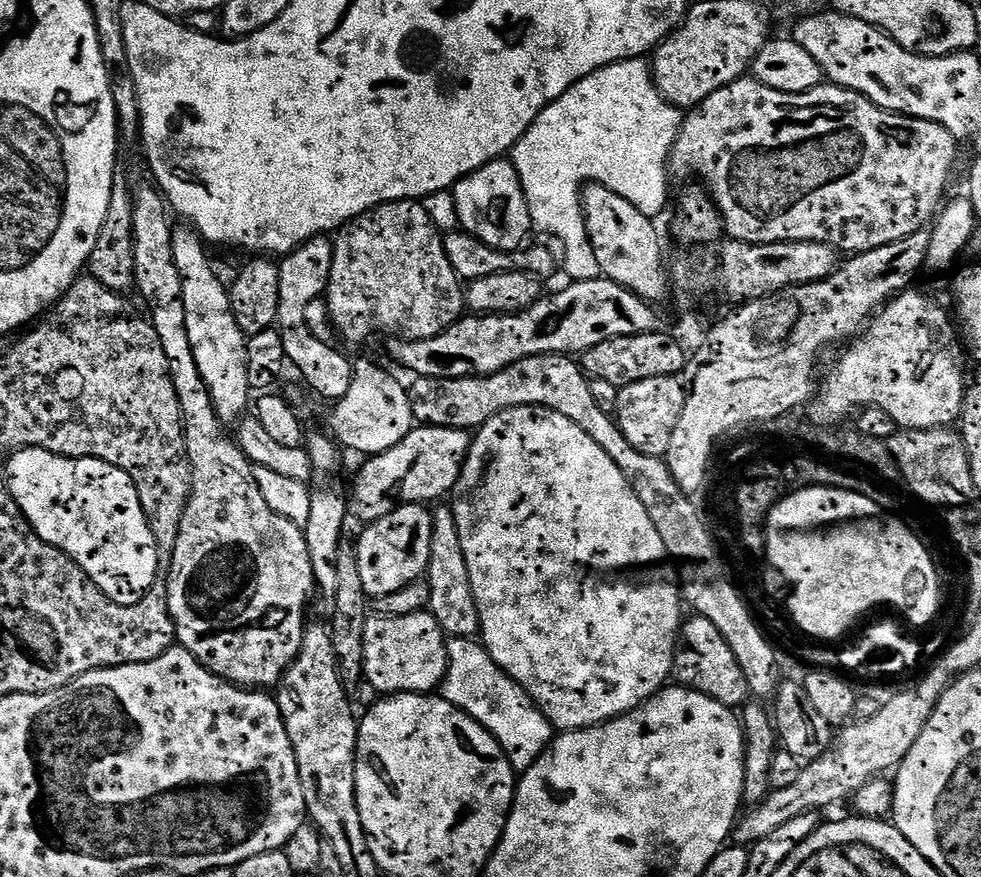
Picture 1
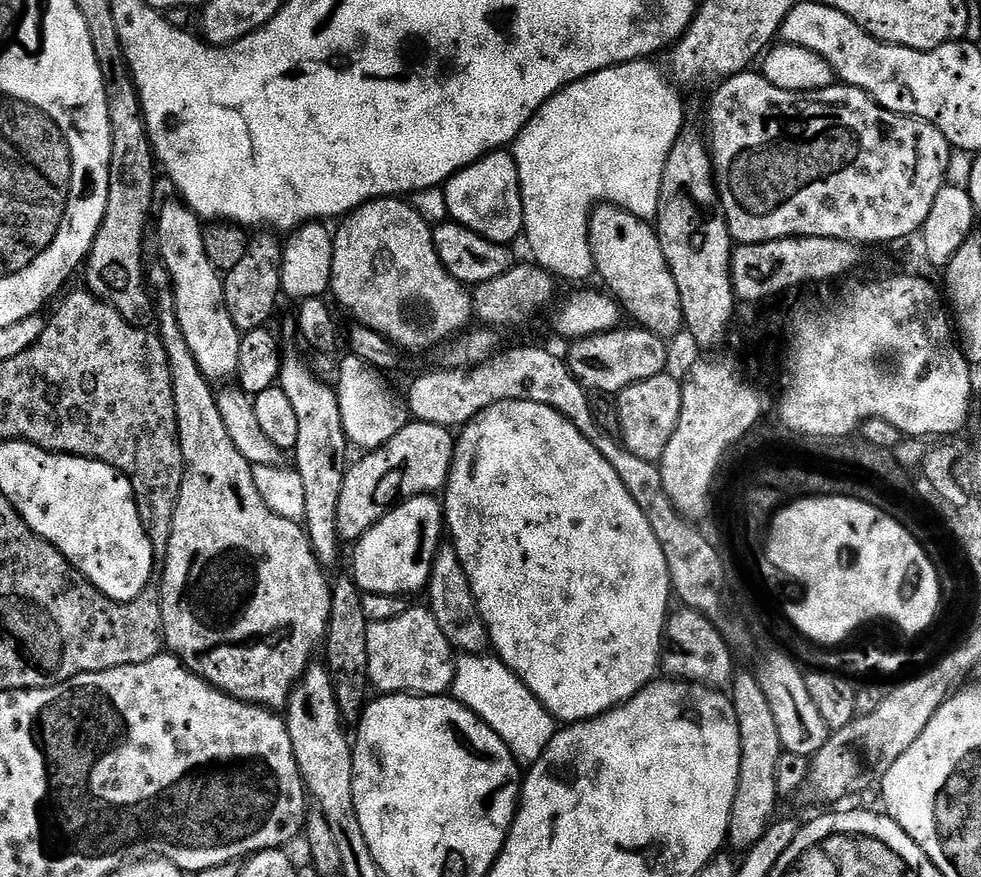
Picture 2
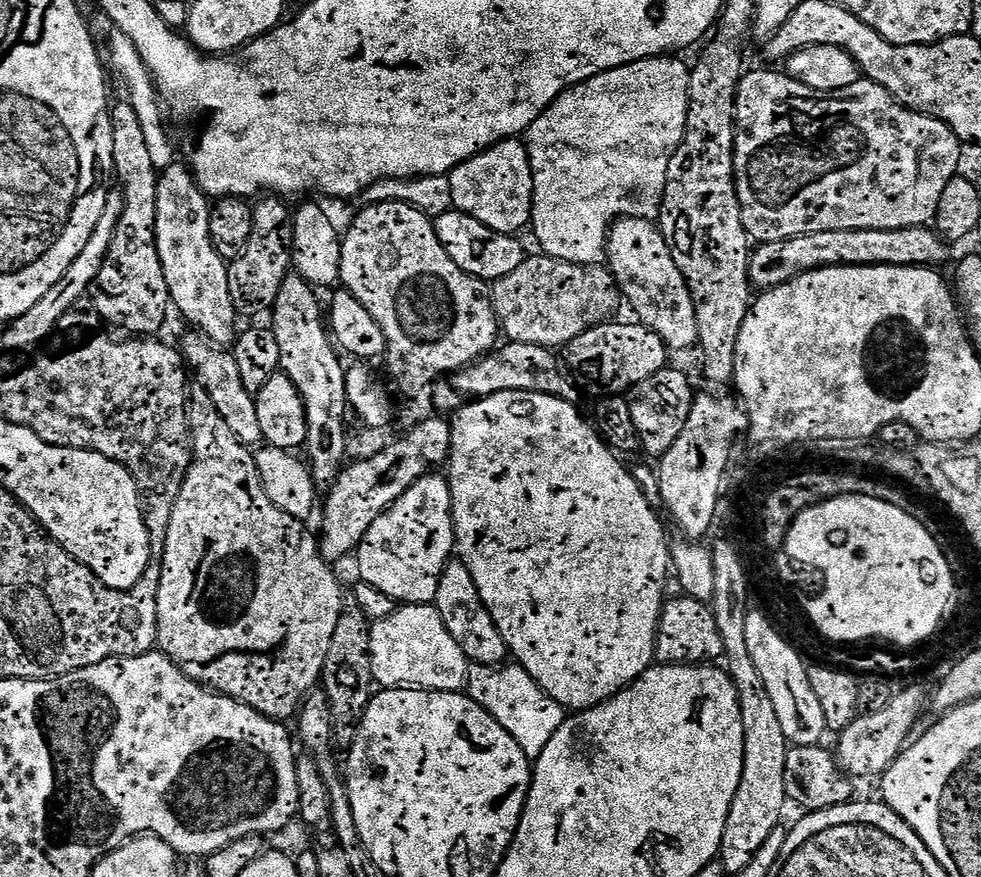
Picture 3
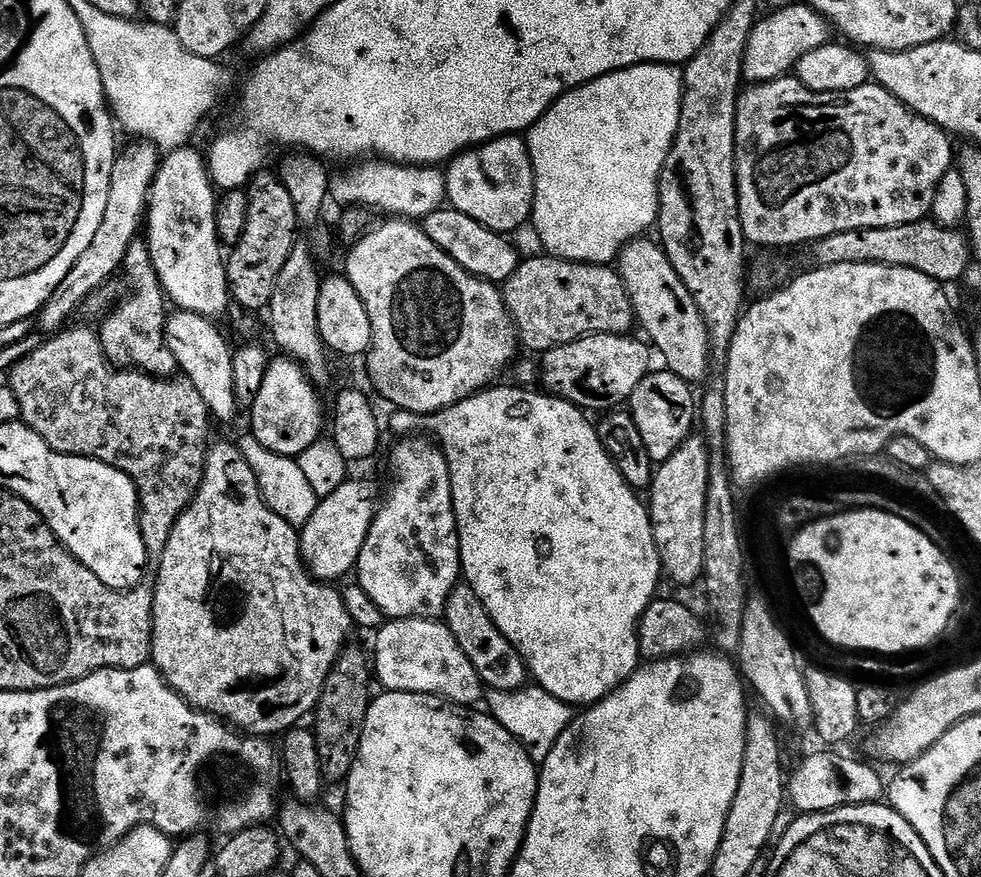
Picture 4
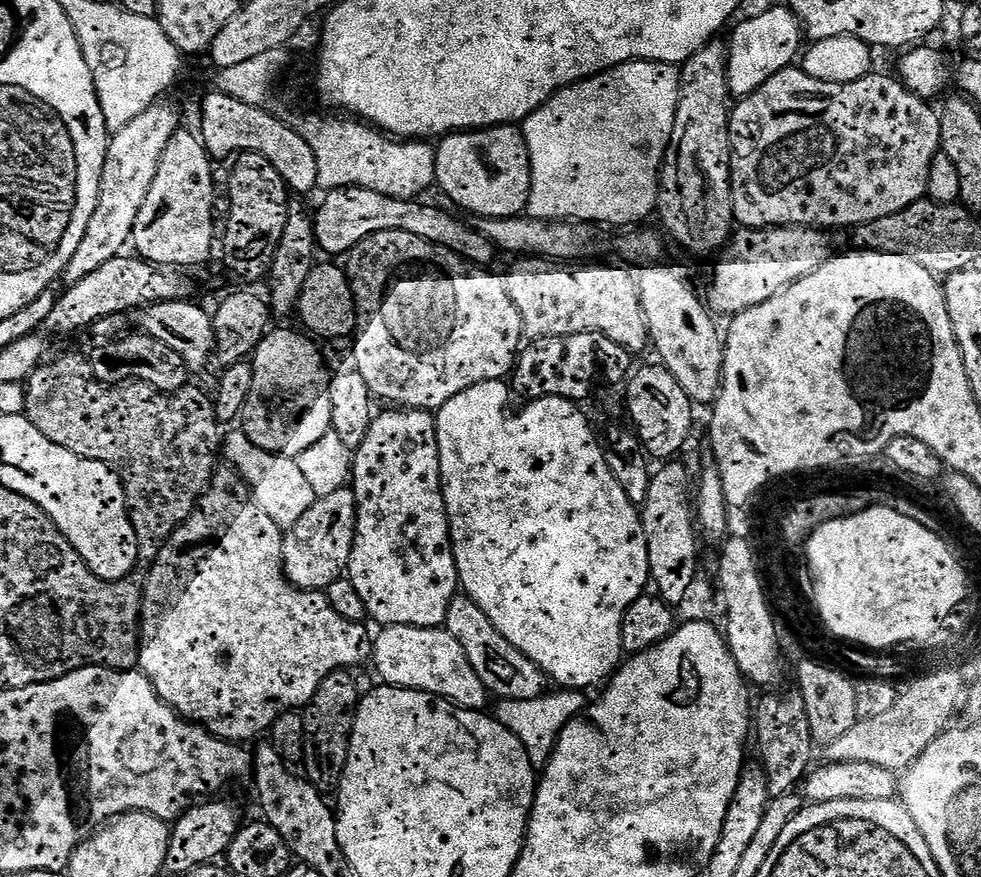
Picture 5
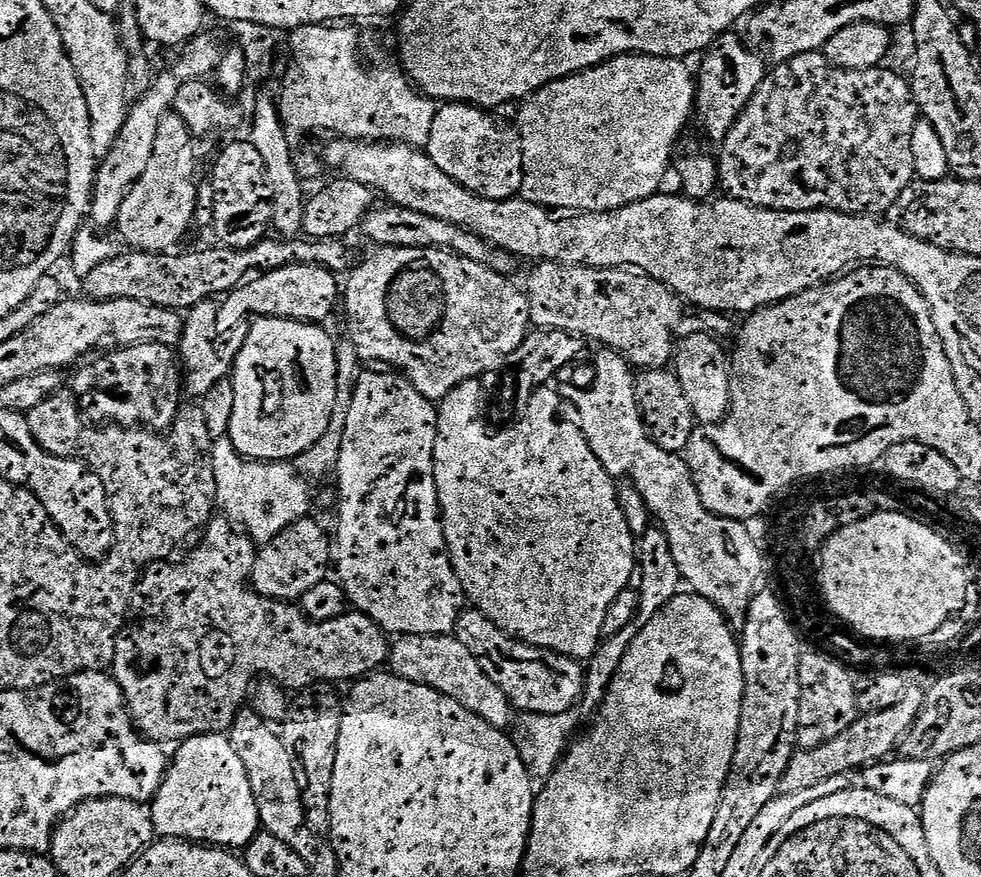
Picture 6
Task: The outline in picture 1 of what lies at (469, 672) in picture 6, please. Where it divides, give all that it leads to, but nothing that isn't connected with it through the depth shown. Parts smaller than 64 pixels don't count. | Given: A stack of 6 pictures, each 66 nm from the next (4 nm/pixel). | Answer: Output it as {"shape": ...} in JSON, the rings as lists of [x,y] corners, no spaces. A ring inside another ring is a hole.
{"shape":[[[428,610],[402,617],[369,615],[362,661],[367,683],[380,694],[435,693],[448,672],[448,641],[444,629]]]}

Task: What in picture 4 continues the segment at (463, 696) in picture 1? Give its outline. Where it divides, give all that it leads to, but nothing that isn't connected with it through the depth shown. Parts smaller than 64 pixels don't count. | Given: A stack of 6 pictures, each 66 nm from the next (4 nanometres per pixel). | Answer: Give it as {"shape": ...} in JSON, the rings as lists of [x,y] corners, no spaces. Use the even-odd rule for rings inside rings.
{"shape":[[[525,686],[514,692],[492,690],[487,693],[486,704],[487,700],[486,708],[490,715],[502,726],[506,726],[506,730],[514,734],[517,742],[537,762],[543,762],[550,754],[550,750],[554,750],[554,742],[558,742],[560,735],[574,719],[573,709],[569,705],[563,704],[561,700],[554,698],[545,688],[539,686]]]}

